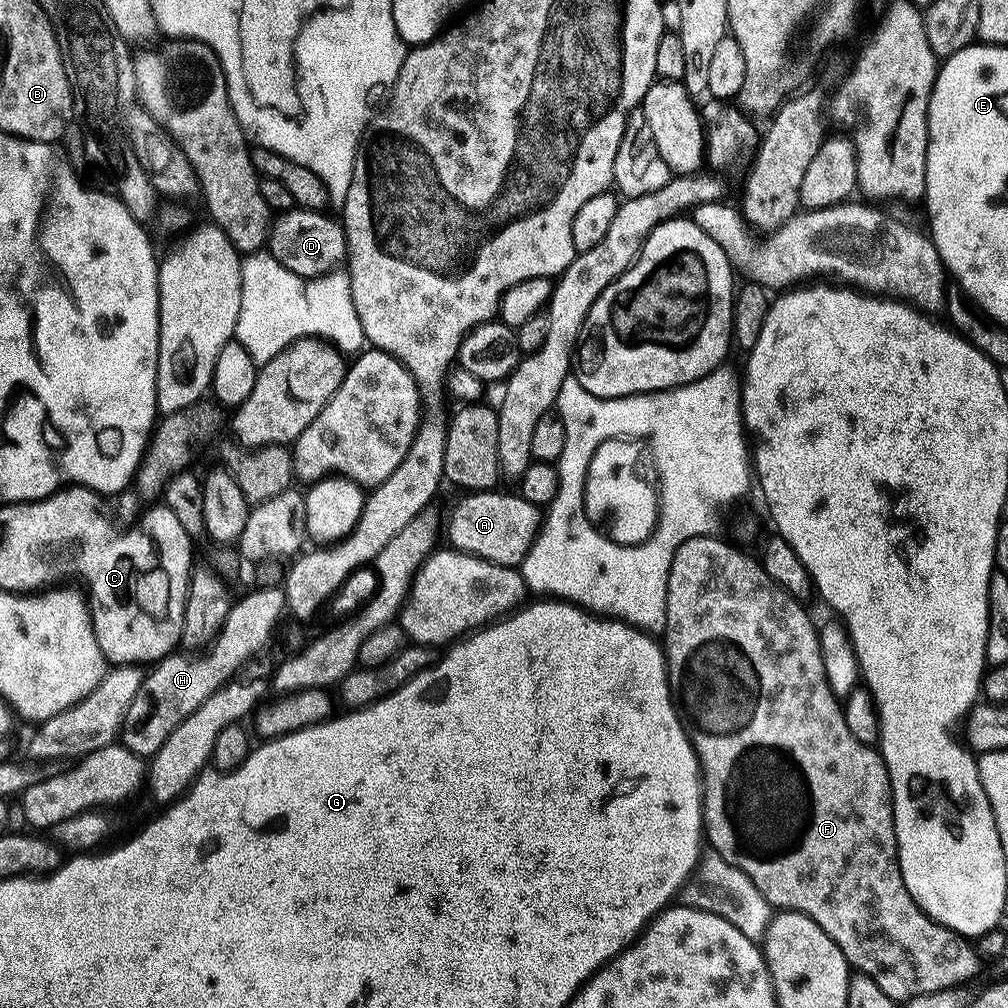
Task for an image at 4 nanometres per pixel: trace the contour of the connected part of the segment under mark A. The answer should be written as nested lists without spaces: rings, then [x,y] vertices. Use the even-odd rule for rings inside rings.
[[[503,491],[465,495],[448,520],[448,540],[453,549],[477,556],[498,566],[519,569],[540,535],[542,512],[519,494],[503,496]]]

